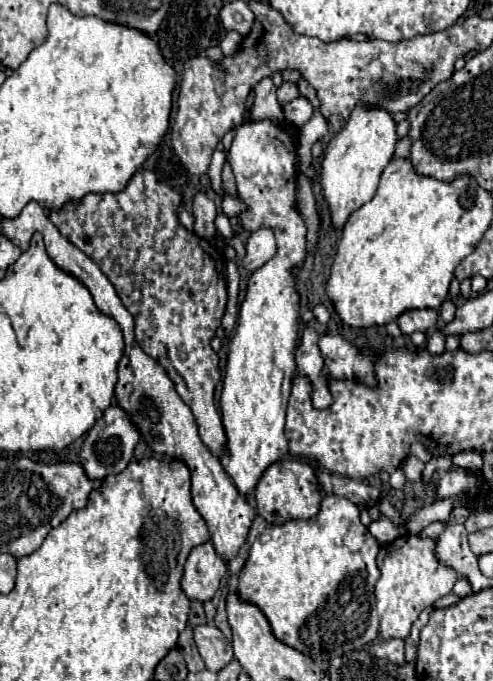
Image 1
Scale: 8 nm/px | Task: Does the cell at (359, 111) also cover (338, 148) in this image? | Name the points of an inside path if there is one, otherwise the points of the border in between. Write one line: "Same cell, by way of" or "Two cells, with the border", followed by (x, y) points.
Same cell, by way of (355, 132)

